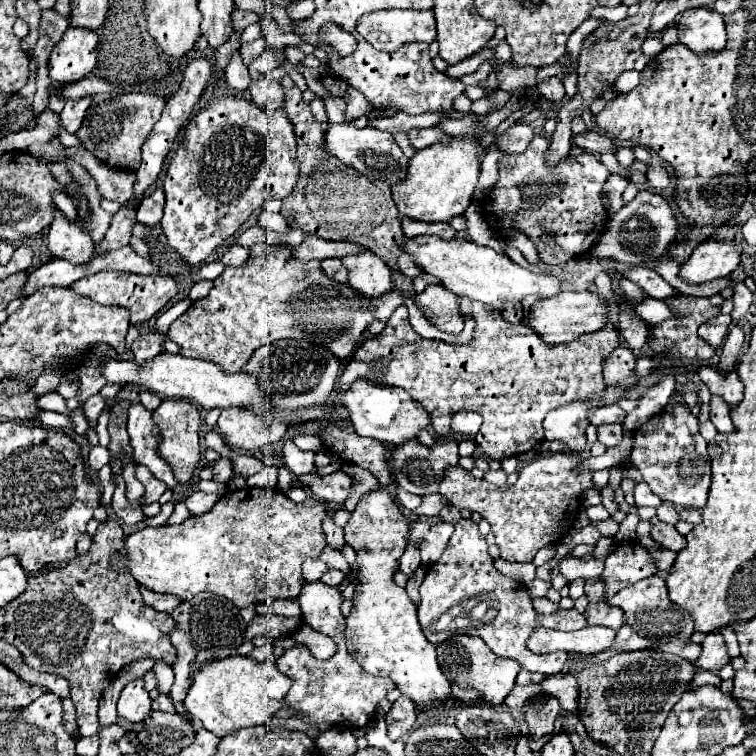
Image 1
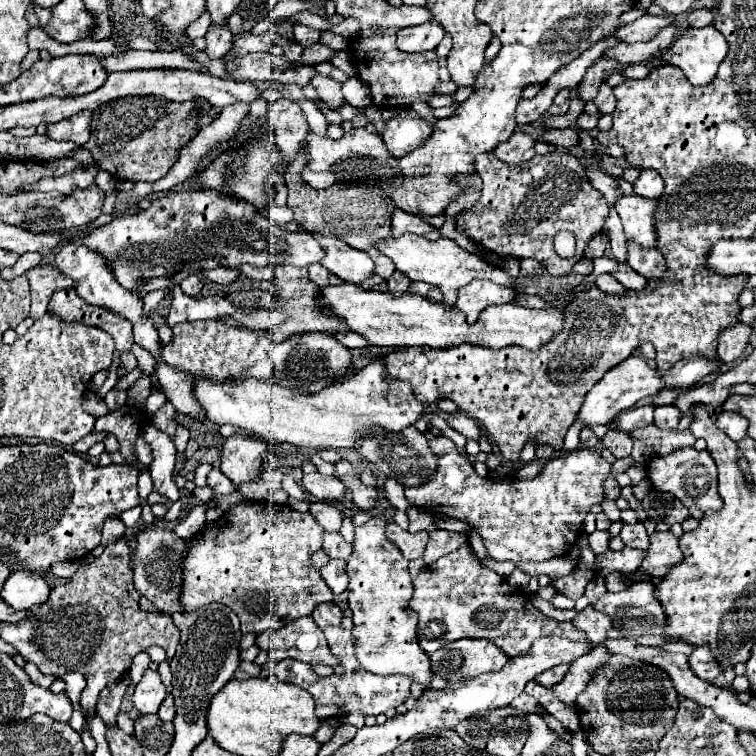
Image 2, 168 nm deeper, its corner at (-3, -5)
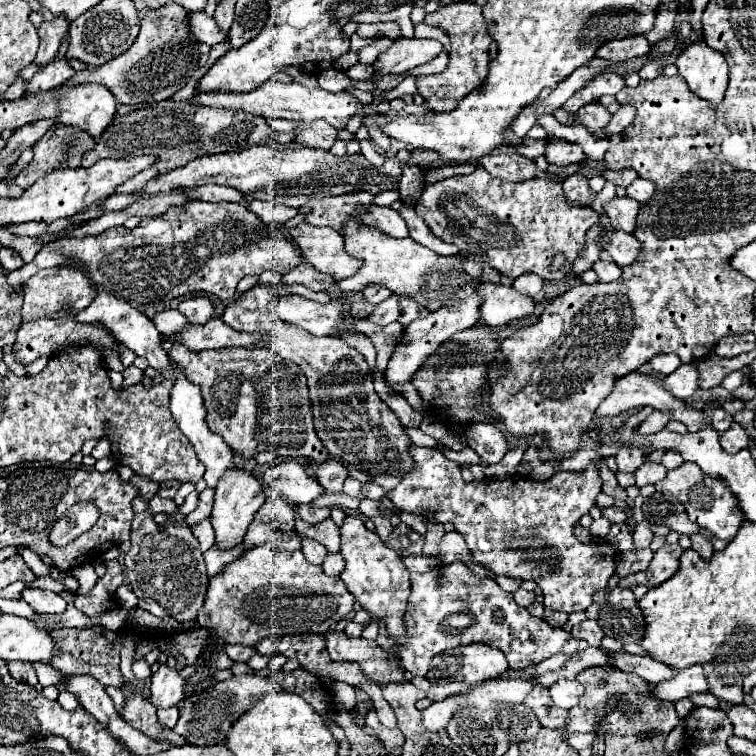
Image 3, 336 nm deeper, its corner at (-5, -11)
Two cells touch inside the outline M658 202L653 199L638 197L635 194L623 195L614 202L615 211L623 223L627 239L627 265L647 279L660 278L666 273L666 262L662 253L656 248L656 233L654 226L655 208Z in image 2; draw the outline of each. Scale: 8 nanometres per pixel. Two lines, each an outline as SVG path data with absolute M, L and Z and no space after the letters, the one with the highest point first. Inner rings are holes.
M635 194L623 195L614 202L615 211L623 223L627 240L640 243L642 247L656 247L654 226L655 208L658 202L638 197Z
M627 240L627 265L647 279L660 278L666 273L666 262L656 247L642 247Z

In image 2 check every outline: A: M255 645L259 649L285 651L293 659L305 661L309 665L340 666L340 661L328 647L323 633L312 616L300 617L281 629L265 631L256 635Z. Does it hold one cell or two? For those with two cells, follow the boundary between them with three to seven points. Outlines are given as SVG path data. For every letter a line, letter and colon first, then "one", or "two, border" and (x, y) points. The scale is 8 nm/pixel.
A: one

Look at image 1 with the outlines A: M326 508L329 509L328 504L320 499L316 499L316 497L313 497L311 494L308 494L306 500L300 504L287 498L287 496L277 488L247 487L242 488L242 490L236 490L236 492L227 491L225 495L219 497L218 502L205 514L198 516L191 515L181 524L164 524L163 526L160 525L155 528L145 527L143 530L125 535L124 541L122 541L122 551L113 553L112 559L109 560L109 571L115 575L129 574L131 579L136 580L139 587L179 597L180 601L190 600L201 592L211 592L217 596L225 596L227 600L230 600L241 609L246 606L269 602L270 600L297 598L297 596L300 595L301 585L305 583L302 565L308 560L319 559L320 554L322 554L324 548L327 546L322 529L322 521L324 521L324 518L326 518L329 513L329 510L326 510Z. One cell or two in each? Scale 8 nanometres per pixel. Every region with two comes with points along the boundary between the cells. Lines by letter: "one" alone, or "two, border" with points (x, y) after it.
A: one

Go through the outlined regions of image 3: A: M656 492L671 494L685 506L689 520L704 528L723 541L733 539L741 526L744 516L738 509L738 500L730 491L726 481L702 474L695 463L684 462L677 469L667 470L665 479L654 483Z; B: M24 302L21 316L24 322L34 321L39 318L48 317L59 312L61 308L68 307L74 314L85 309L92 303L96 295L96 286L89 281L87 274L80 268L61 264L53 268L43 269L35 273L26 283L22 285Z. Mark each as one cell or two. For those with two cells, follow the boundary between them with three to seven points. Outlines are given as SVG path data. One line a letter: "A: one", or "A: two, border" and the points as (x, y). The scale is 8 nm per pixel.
A: one
B: one

